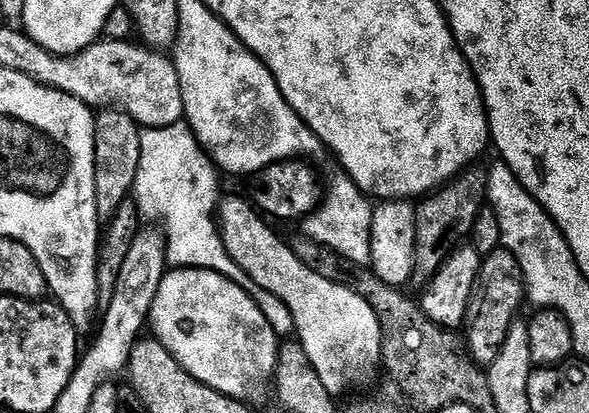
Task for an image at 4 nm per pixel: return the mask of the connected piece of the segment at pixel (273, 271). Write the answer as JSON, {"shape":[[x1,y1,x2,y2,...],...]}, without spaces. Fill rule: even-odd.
{"shape":[[229,197,219,205,219,228,225,241,225,250,231,259,263,291,278,297,291,311,296,340,300,341,311,367,323,379,323,387,334,395,353,393,356,389,369,391,377,381,381,364,381,324,377,313,367,299,363,299,348,284,323,279,315,275,269,230,266,218,248,200]]}

